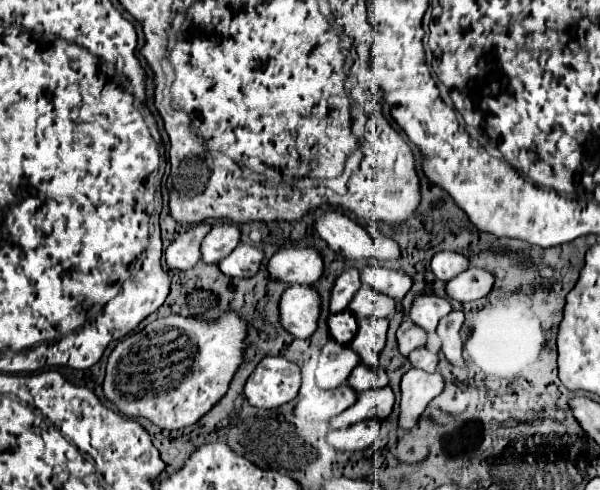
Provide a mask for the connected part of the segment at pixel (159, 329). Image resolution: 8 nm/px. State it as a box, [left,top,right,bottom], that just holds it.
[104,309,248,429]

